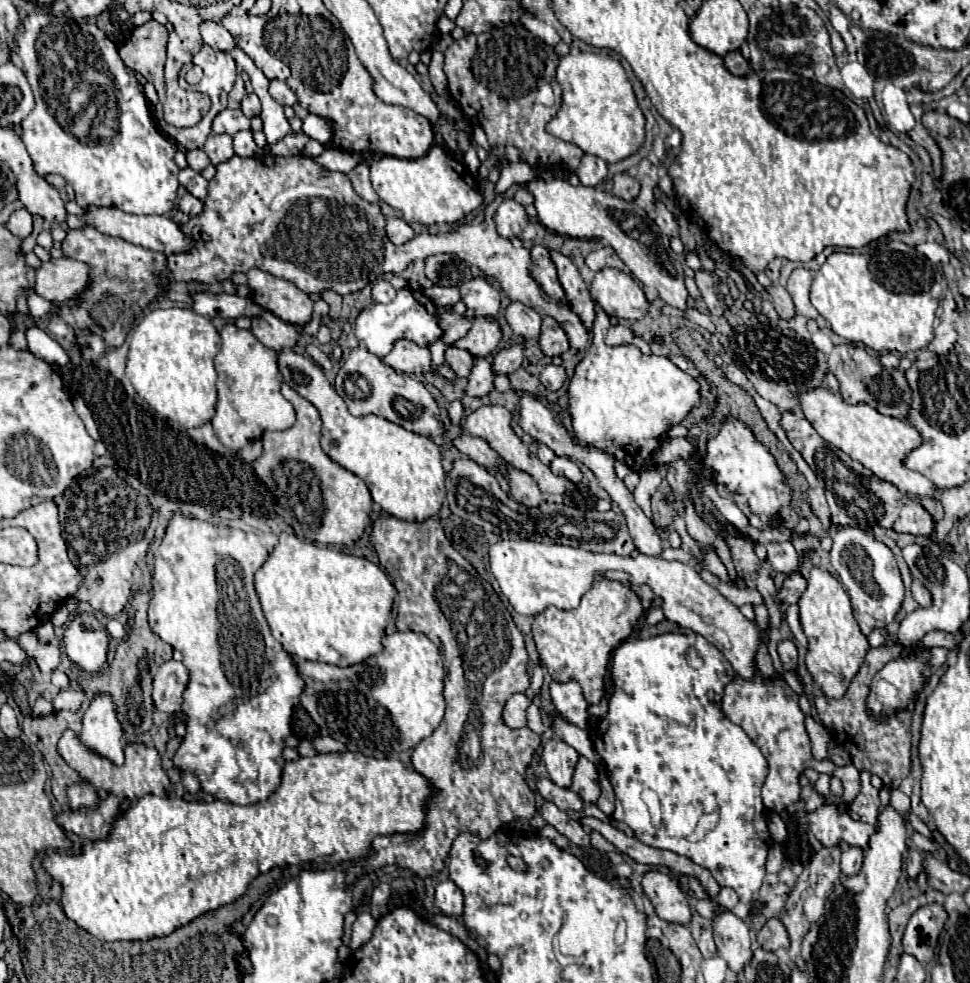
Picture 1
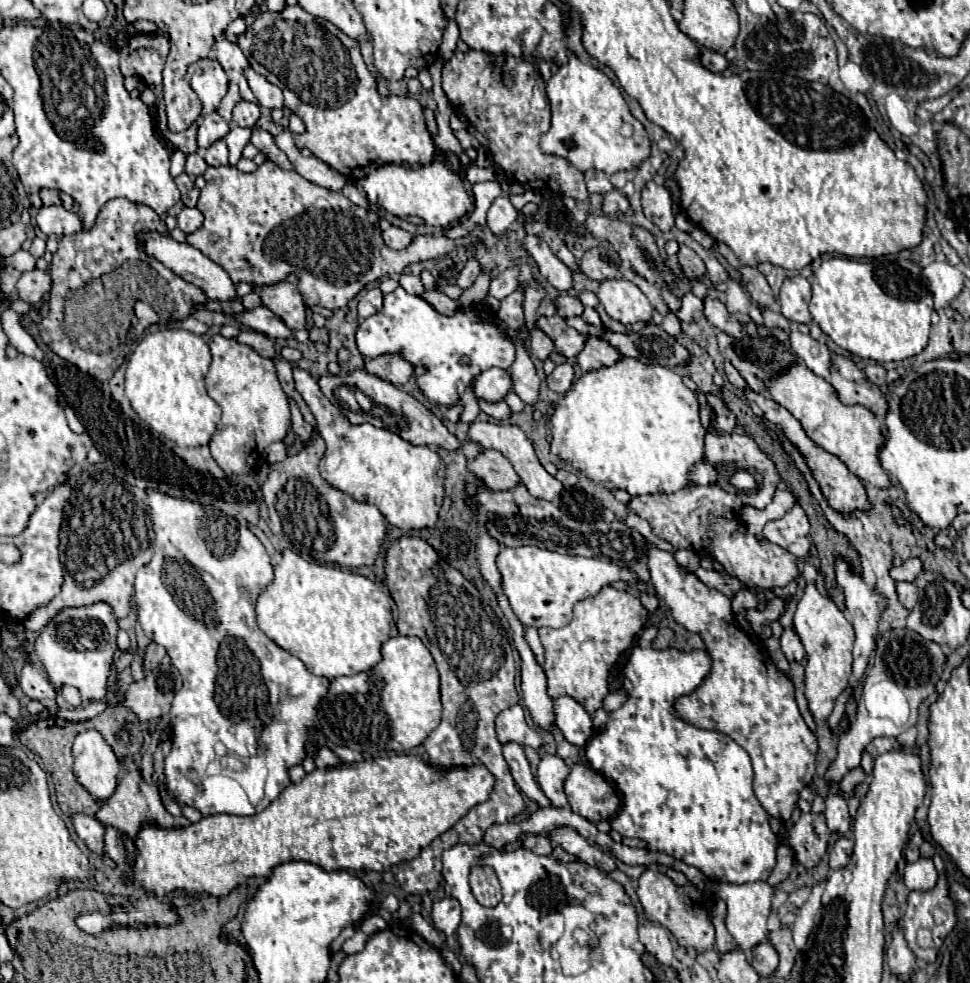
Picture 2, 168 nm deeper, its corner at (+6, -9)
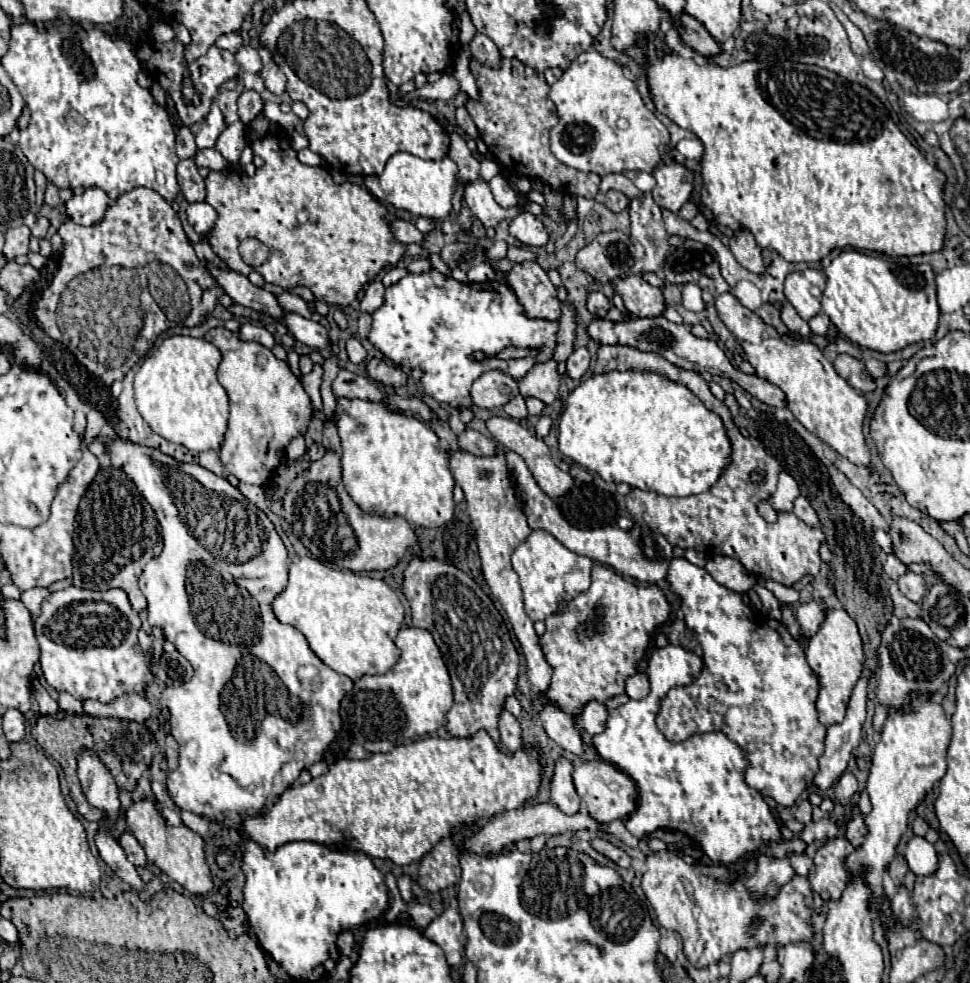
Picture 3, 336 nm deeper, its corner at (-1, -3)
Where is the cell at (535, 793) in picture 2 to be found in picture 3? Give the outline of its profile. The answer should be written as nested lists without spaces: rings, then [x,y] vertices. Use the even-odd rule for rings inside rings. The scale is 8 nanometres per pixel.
[[[501,709],[501,713],[499,713],[499,733],[501,733],[501,741],[511,751],[517,751],[523,745],[519,721],[515,715],[507,713],[507,709]]]

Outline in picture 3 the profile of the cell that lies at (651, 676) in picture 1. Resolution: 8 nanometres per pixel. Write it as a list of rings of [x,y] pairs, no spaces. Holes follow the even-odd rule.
[[[667,645],[663,649],[655,649],[647,667],[651,693],[643,701],[629,701],[613,709],[605,731],[601,735],[595,735],[593,743],[605,761],[619,767],[637,785],[639,805],[637,805],[637,811],[629,815],[629,819],[625,821],[631,835],[641,839],[647,833],[653,833],[655,829],[675,829],[693,837],[711,861],[729,865],[739,861],[743,855],[757,851],[761,841],[781,841],[781,833],[763,795],[745,785],[743,773],[745,773],[747,761],[743,757],[743,751],[733,741],[729,741],[723,733],[699,733],[689,737],[685,743],[671,743],[659,733],[655,725],[657,705],[667,695],[667,691],[671,687],[691,685],[699,677],[701,669],[703,669],[701,657],[697,657],[691,651],[685,651],[683,647]]]

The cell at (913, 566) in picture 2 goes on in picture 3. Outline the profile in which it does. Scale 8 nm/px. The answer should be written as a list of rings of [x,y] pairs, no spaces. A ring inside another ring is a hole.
[[[887,555],[885,563],[883,563],[883,571],[885,571],[887,579],[897,581],[903,573],[907,573],[907,565],[903,565],[895,555]]]

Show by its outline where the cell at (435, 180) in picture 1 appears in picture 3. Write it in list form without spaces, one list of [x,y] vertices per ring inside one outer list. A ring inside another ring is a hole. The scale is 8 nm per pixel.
[[[399,151],[395,153],[387,165],[385,171],[379,175],[381,189],[385,191],[387,203],[391,203],[397,209],[405,209],[415,217],[425,217],[431,221],[447,221],[451,219],[451,199],[455,193],[455,175],[457,165],[445,157],[441,161],[425,161],[411,153]]]

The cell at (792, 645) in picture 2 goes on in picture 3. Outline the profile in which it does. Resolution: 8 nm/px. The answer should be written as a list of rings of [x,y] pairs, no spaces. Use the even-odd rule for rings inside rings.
[[[809,601],[809,603],[803,603],[799,605],[797,609],[797,621],[801,623],[801,635],[803,637],[813,637],[823,619],[825,619],[825,611],[827,611],[827,605],[823,601]]]

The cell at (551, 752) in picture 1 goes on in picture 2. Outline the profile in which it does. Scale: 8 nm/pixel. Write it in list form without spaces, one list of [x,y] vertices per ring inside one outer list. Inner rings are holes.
[[[546,755],[542,757],[536,779],[544,791],[544,795],[552,801],[554,807],[566,807],[566,793],[564,793],[564,781],[570,773],[570,767],[558,757],[558,755]]]

